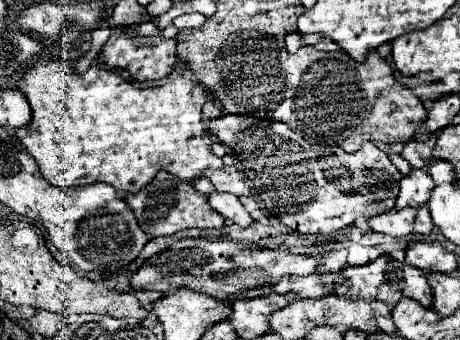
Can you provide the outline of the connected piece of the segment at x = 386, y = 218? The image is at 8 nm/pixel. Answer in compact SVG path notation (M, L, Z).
M391 209L387 213L369 217L367 221L373 231L391 237L405 237L413 233L413 219L415 219L415 209Z

